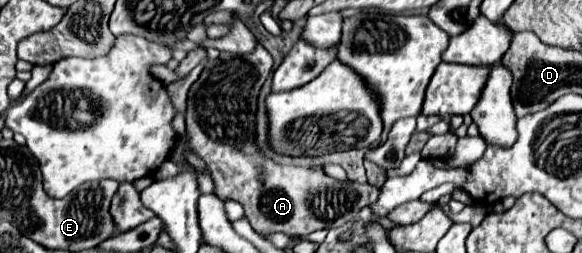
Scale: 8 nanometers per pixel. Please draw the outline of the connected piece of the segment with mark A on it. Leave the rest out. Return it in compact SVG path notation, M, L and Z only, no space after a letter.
M257 43L251 53L245 55L233 55L233 53L221 53L219 59L207 61L205 69L201 71L199 79L191 85L189 89L189 99L187 99L187 113L185 113L185 123L187 123L187 141L189 149L205 161L205 165L211 171L211 177L217 187L217 195L221 199L231 197L239 201L245 209L245 215L253 229L257 233L273 233L281 231L287 235L309 235L311 231L317 229L331 229L331 227L341 227L347 221L351 221L359 209L365 205L377 203L381 189L369 183L357 183L357 181L335 181L325 173L317 173L305 167L287 167L287 165L275 165L267 159L261 157L253 143L255 135L255 109L257 109L257 97L259 89L269 77L269 71L273 67L273 59L269 51Z

